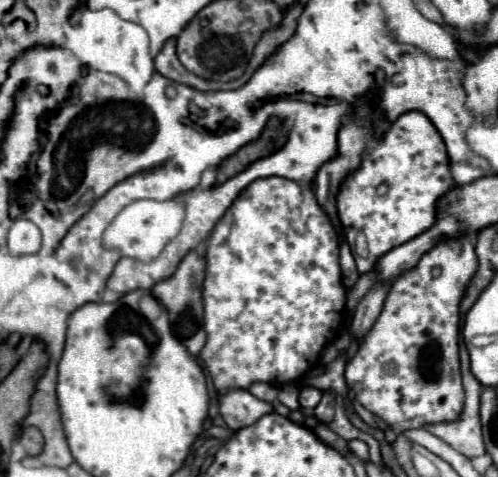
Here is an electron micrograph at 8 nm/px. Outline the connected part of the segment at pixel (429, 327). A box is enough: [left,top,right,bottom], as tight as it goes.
[345,235,477,433]

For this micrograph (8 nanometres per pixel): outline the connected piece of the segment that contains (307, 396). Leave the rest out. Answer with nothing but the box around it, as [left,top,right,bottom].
[299,387,321,409]

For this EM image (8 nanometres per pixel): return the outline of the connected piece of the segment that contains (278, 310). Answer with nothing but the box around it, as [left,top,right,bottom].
[199,177,345,395]

